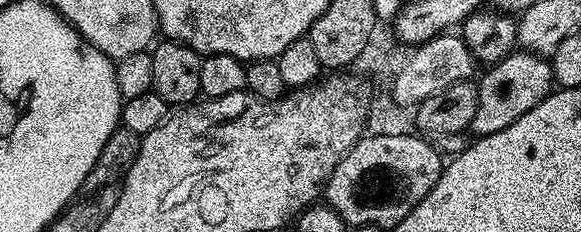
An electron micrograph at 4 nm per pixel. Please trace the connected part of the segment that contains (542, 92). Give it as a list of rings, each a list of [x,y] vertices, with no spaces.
[[[526,49],[512,50],[510,55],[506,55],[499,63],[492,64],[486,71],[488,72],[477,83],[478,105],[469,128],[477,137],[509,129],[517,117],[525,117],[529,109],[542,107],[555,83],[550,62],[544,56],[534,55]]]

